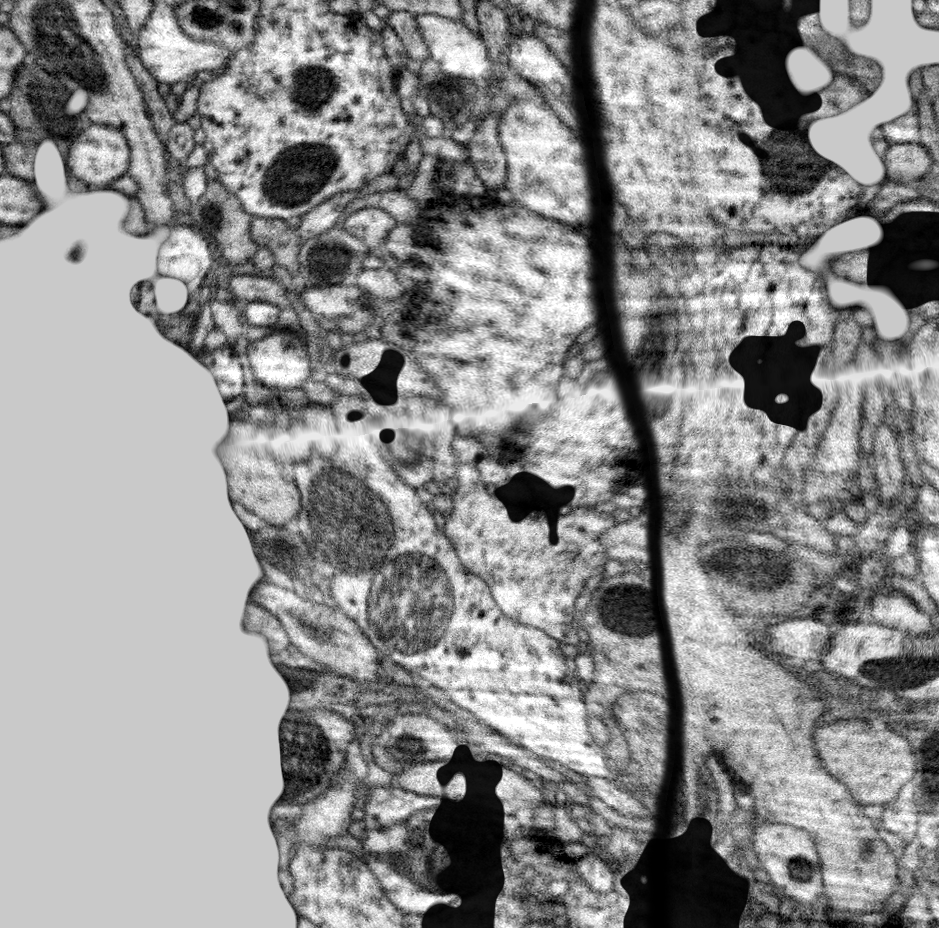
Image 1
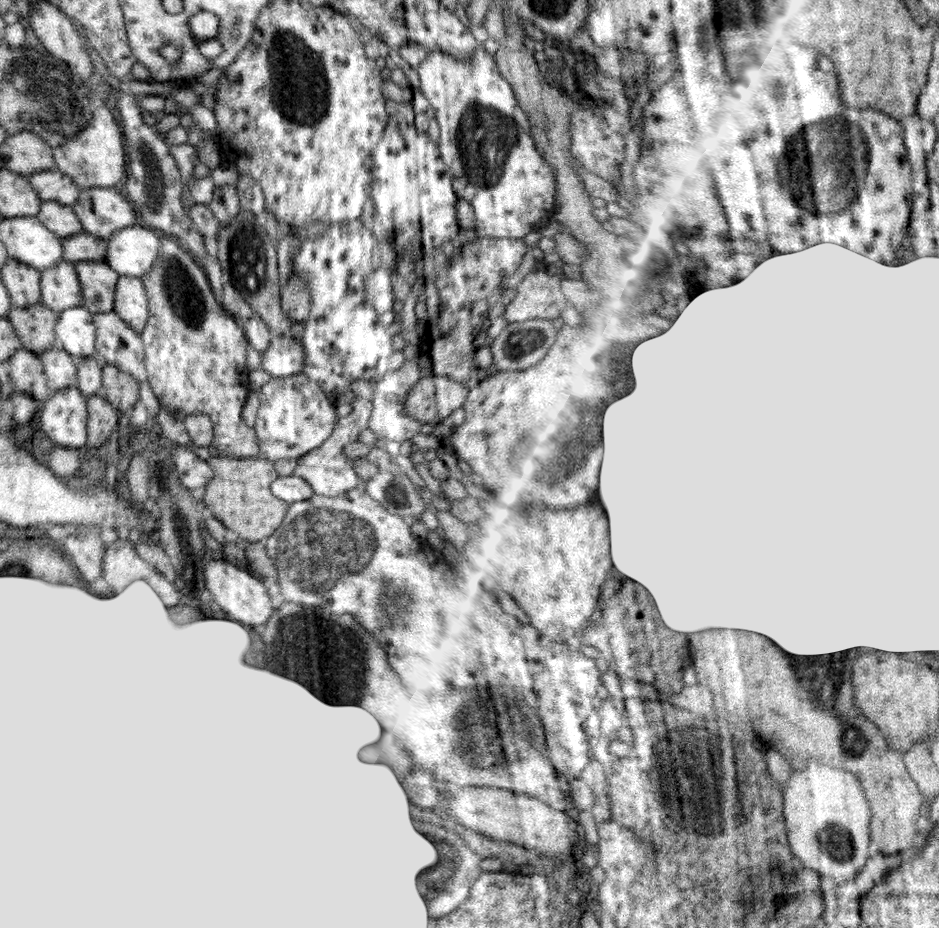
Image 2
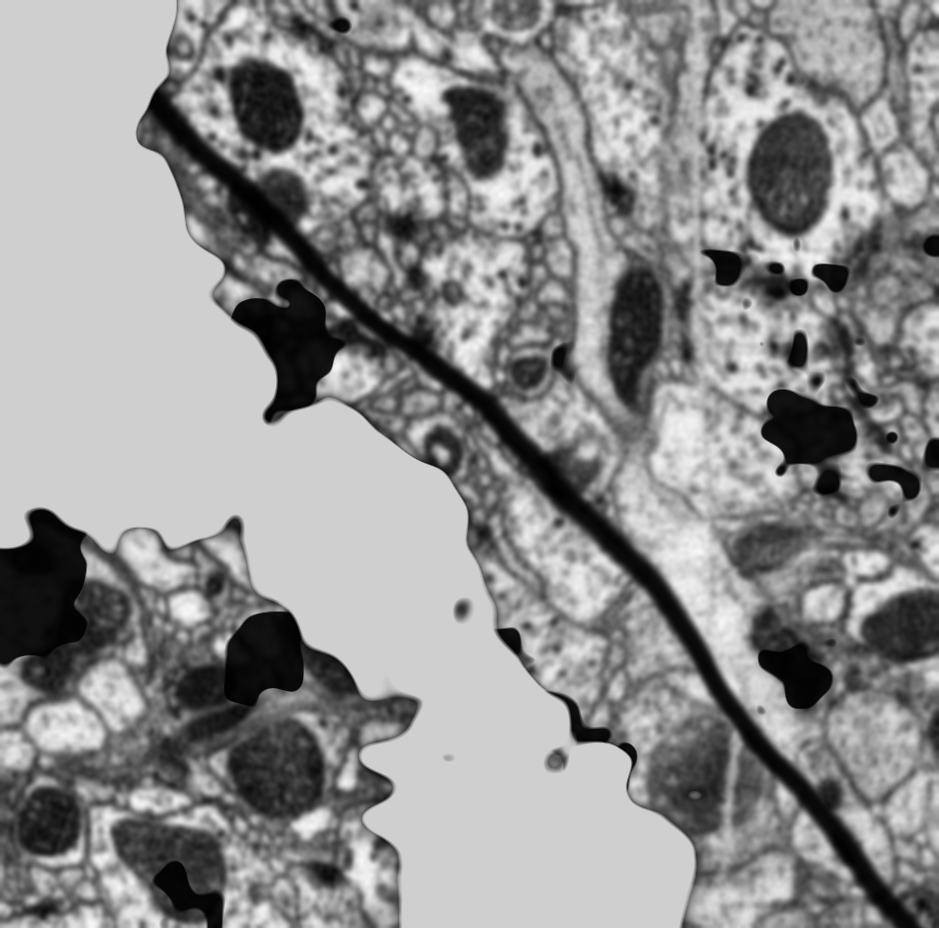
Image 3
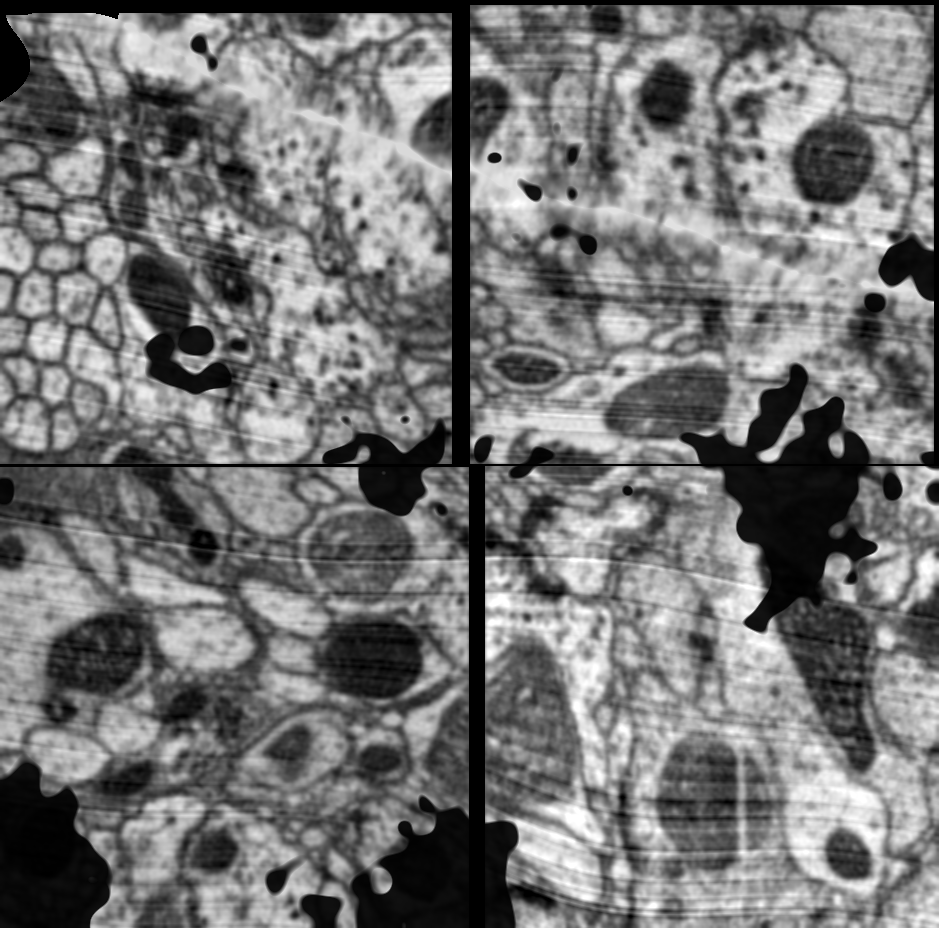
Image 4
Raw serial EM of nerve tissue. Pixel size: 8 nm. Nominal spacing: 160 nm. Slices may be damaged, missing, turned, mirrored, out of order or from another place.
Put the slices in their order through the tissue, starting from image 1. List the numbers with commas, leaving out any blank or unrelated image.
1, 3, 2, 4

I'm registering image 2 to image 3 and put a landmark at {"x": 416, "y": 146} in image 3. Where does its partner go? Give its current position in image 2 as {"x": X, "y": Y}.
{"x": 427, "y": 141}

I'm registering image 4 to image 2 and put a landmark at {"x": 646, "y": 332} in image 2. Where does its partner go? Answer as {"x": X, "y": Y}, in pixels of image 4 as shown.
{"x": 663, "y": 376}

